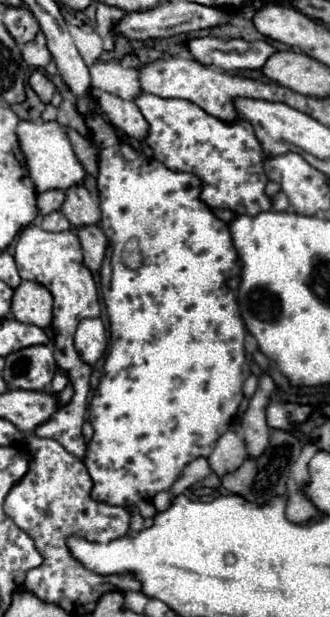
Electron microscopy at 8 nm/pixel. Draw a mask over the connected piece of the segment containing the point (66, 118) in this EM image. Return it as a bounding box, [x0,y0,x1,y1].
[57,98,91,138]

